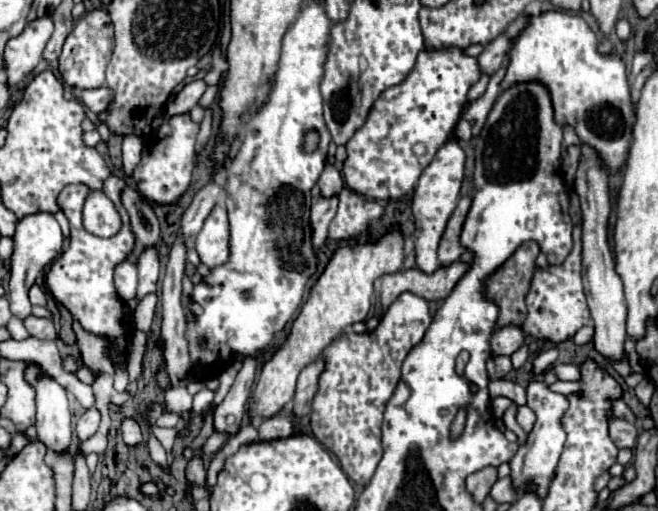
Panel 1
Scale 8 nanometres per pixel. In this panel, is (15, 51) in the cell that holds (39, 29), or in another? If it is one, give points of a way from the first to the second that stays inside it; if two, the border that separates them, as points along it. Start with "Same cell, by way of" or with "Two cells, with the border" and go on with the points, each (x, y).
Same cell, by way of (38, 37), (22, 44)

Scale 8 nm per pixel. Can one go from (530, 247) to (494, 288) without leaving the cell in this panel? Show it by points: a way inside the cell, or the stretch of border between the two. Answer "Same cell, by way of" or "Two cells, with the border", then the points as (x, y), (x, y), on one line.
Same cell, by way of (519, 273)

